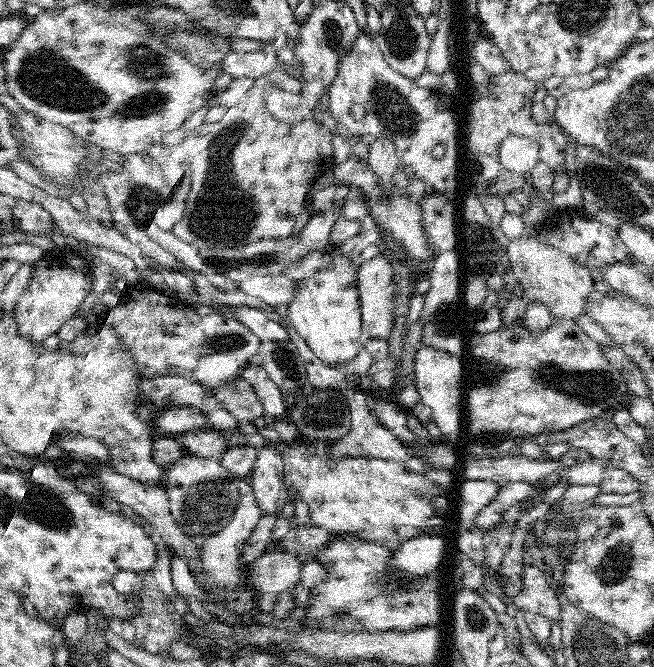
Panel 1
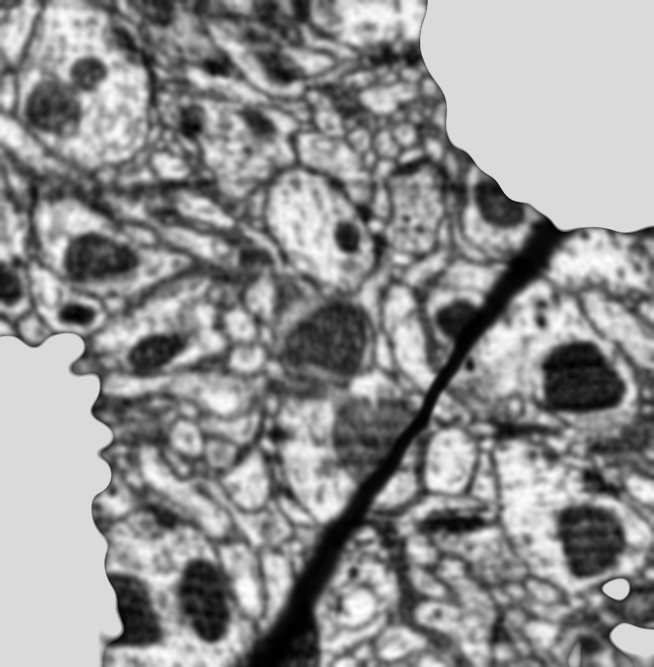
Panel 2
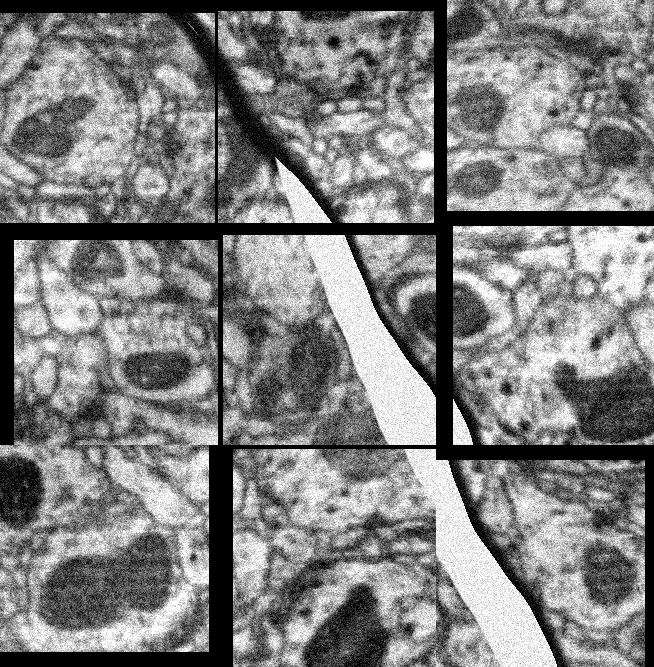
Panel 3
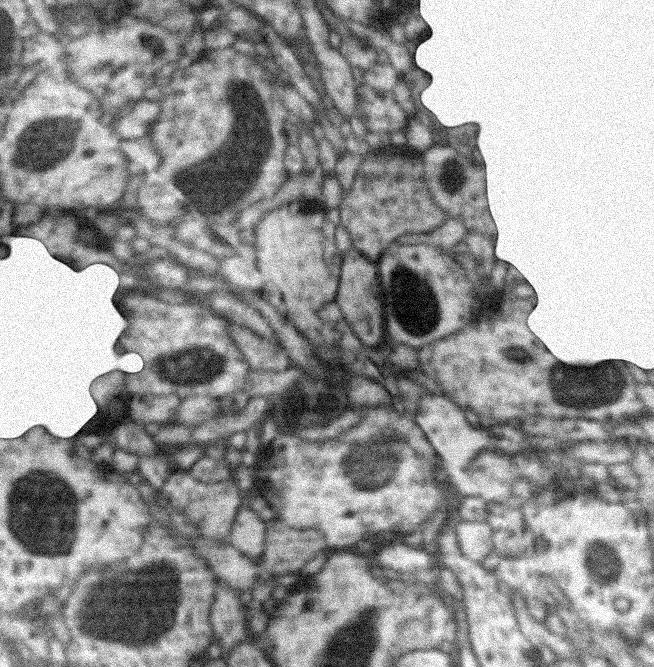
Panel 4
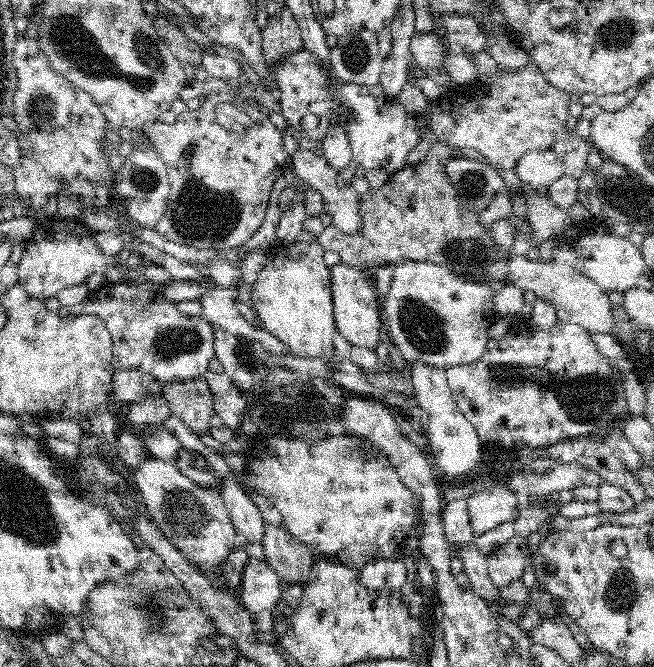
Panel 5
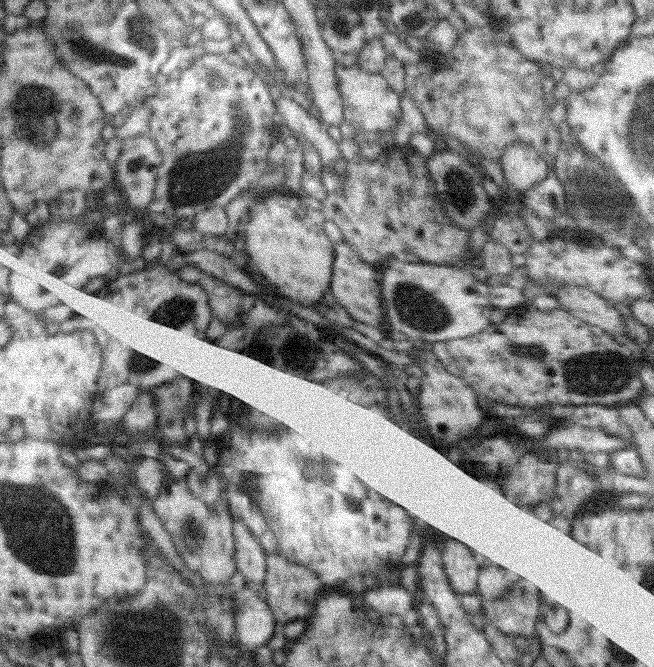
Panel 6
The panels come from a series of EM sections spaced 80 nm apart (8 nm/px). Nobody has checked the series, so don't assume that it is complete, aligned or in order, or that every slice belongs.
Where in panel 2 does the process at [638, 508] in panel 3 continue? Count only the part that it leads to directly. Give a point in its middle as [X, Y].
[647, 489]

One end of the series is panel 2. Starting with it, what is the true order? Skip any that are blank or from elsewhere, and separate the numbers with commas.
2, 3, 4, 6, 5, 1

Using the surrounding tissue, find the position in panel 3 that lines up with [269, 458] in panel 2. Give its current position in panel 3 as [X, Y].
[249, 463]

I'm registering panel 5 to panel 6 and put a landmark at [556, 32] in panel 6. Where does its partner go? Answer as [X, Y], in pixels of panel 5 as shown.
[588, 54]

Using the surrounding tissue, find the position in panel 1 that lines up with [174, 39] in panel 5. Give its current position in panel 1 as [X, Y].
[195, 43]

